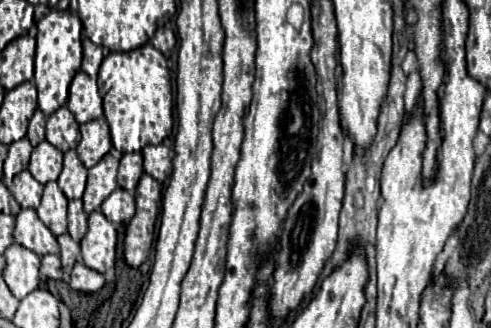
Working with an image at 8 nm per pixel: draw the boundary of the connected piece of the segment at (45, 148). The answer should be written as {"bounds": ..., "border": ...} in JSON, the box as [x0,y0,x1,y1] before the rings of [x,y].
{"bounds":[28,140,62,184],"border":[[[46,140],[40,142],[32,152],[28,170],[40,184],[58,180],[58,176],[62,172],[62,152]]]}

